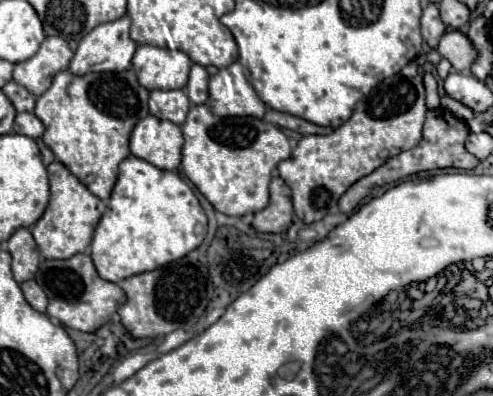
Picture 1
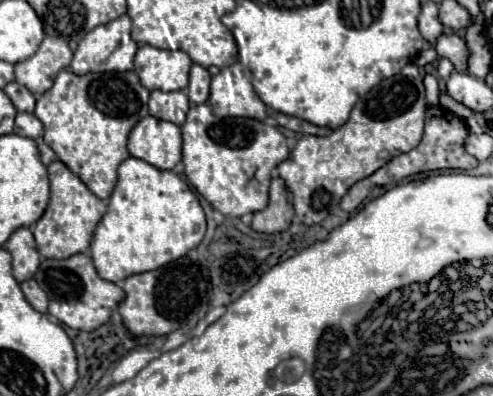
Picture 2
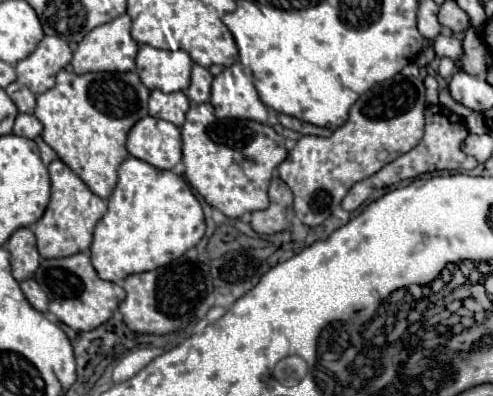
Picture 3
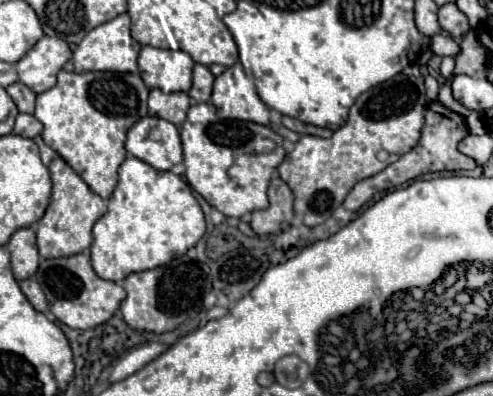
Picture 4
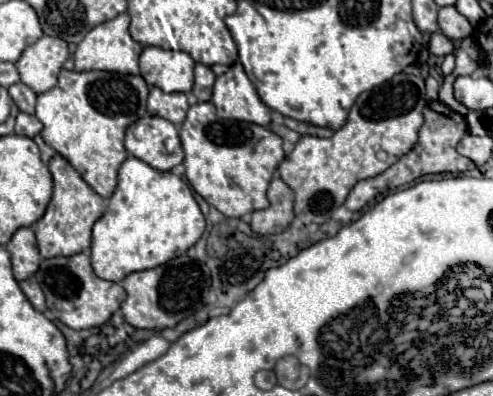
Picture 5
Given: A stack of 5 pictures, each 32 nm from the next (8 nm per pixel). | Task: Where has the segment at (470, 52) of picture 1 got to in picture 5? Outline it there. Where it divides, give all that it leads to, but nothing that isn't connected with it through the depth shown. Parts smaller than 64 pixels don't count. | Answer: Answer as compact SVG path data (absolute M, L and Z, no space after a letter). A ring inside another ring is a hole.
M434 32L432 38L430 38L430 46L428 46L430 54L436 54L436 56L446 56L446 54L452 54L456 52L456 46L450 38L446 38L442 32Z

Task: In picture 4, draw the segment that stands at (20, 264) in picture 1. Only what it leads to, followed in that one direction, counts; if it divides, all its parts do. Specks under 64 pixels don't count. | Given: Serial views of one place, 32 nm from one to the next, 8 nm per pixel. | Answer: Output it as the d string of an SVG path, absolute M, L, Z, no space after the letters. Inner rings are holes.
M32 228L16 230L8 240L6 250L12 256L12 274L18 282L36 274L40 254L36 248L36 234Z

